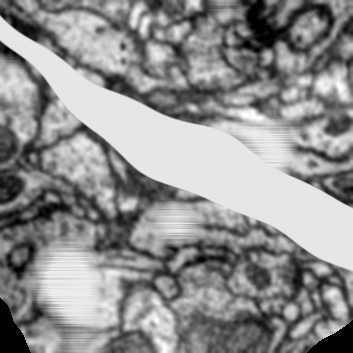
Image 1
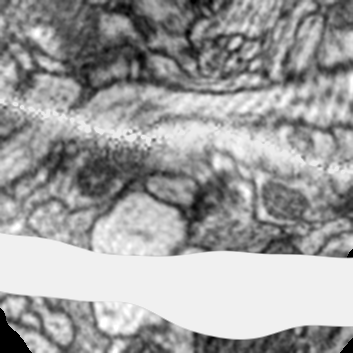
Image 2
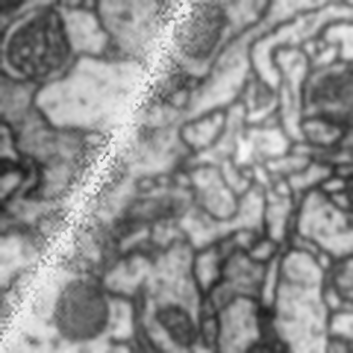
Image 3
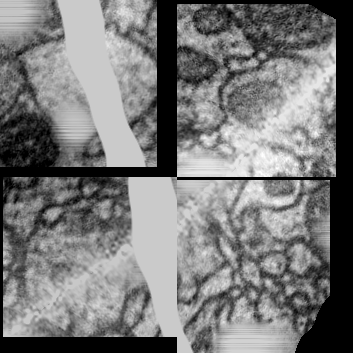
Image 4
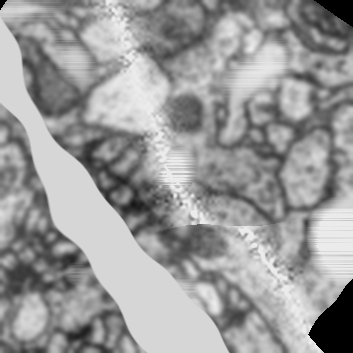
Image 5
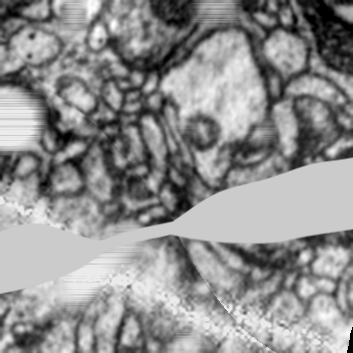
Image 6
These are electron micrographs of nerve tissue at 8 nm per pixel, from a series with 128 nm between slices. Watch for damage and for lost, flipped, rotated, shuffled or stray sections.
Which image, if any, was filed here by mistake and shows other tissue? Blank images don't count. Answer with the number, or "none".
none

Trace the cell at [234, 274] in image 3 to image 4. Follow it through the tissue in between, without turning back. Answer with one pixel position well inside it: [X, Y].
[132, 310]

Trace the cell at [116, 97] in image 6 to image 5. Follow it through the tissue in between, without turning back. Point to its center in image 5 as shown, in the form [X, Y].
[136, 218]

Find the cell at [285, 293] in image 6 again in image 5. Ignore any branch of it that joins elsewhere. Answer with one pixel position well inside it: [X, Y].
[260, 107]

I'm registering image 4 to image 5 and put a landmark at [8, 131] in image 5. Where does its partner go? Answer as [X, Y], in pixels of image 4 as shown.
[224, 61]

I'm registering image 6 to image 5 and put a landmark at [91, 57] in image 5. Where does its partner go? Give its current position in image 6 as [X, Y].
[269, 45]

